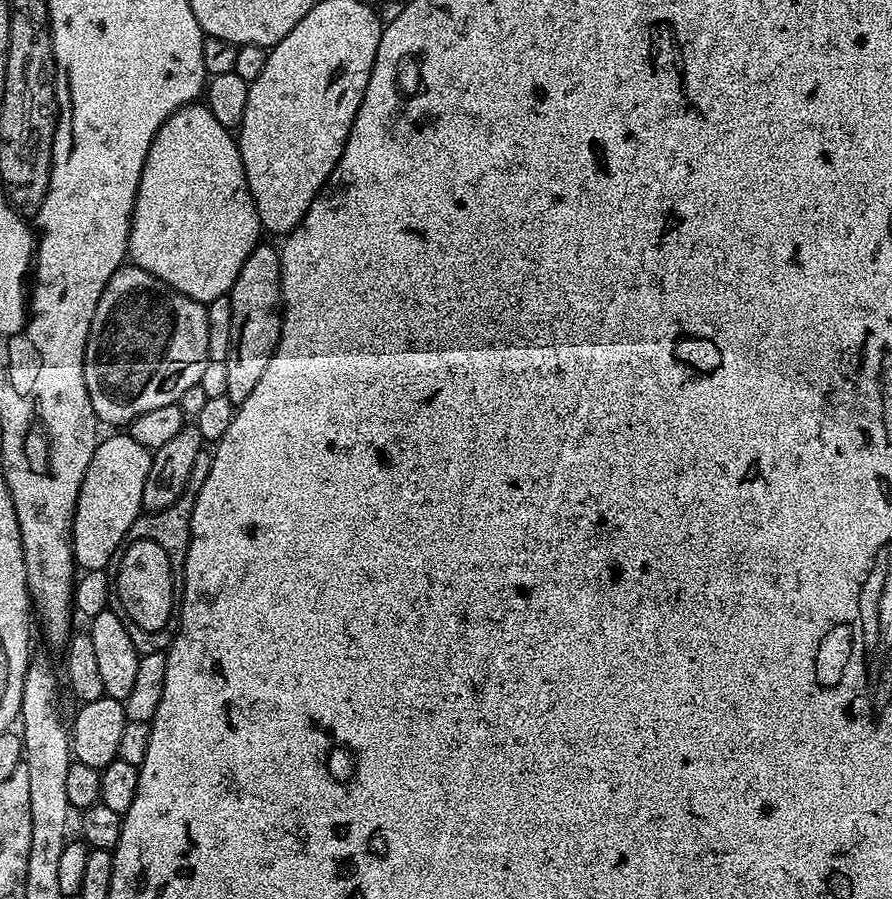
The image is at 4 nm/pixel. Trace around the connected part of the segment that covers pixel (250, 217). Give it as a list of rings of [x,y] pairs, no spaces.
[[[193,102],[185,106],[185,108],[180,108],[158,130],[158,134],[150,146],[148,157],[144,163],[142,178],[140,179],[138,194],[136,195],[136,205],[132,211],[132,229],[128,235],[128,256],[131,263],[135,267],[154,274],[154,278],[166,282],[174,290],[178,290],[182,294],[194,298],[199,304],[206,306],[211,300],[217,300],[231,293],[234,282],[238,278],[246,258],[254,251],[261,236],[262,229],[258,218],[258,210],[254,206],[254,198],[250,194],[250,186],[246,182],[244,163],[242,162],[242,154],[240,153],[237,137],[226,126],[222,126],[222,122],[218,122],[218,118],[214,118],[214,114],[210,114],[210,110],[203,103]]]

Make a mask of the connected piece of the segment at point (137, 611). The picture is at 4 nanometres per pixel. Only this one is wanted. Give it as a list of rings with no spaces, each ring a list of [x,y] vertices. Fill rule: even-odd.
[[[131,541],[119,553],[115,568],[114,590],[118,594],[118,608],[129,629],[137,633],[138,631],[160,632],[171,620],[173,623],[174,613],[178,608],[178,580],[170,566],[166,550],[162,550],[158,542]],[[119,560],[120,565],[118,565]]]

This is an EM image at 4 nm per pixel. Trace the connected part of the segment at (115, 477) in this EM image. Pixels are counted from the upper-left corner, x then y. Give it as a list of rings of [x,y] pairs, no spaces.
[[[130,435],[108,436],[105,440],[103,437],[97,443],[94,458],[90,458],[90,466],[86,466],[86,478],[82,478],[82,490],[78,490],[78,502],[72,519],[72,556],[76,559],[77,569],[89,572],[107,569],[113,563],[114,557],[128,540],[130,526],[134,526],[136,519],[142,515],[142,486],[146,486],[151,461],[152,452],[138,446]]]

